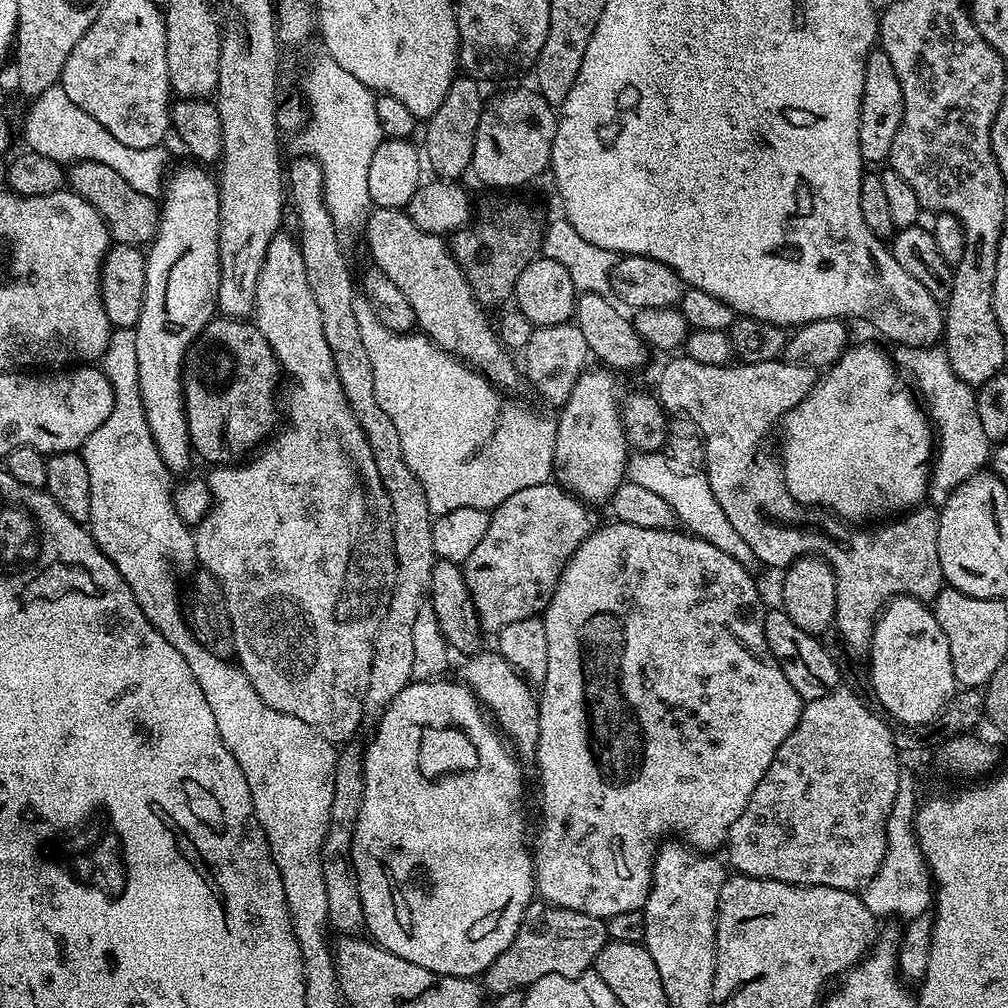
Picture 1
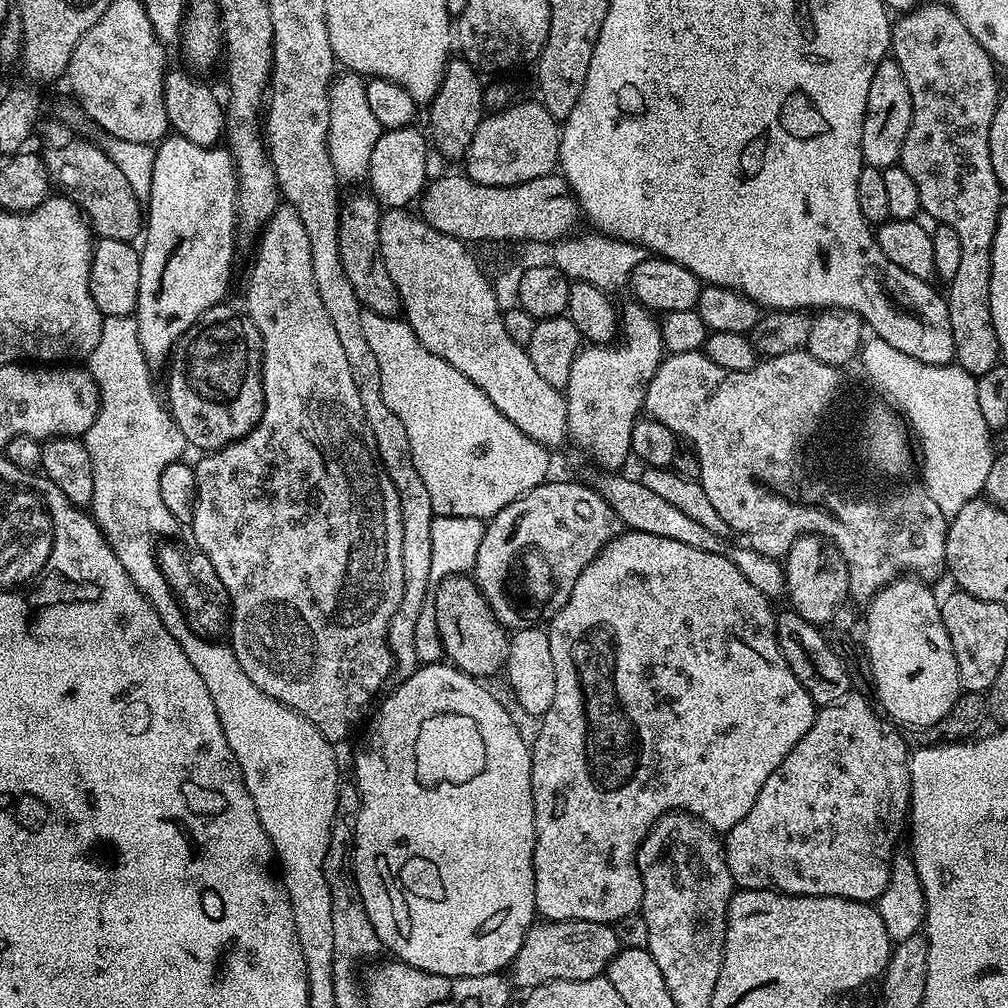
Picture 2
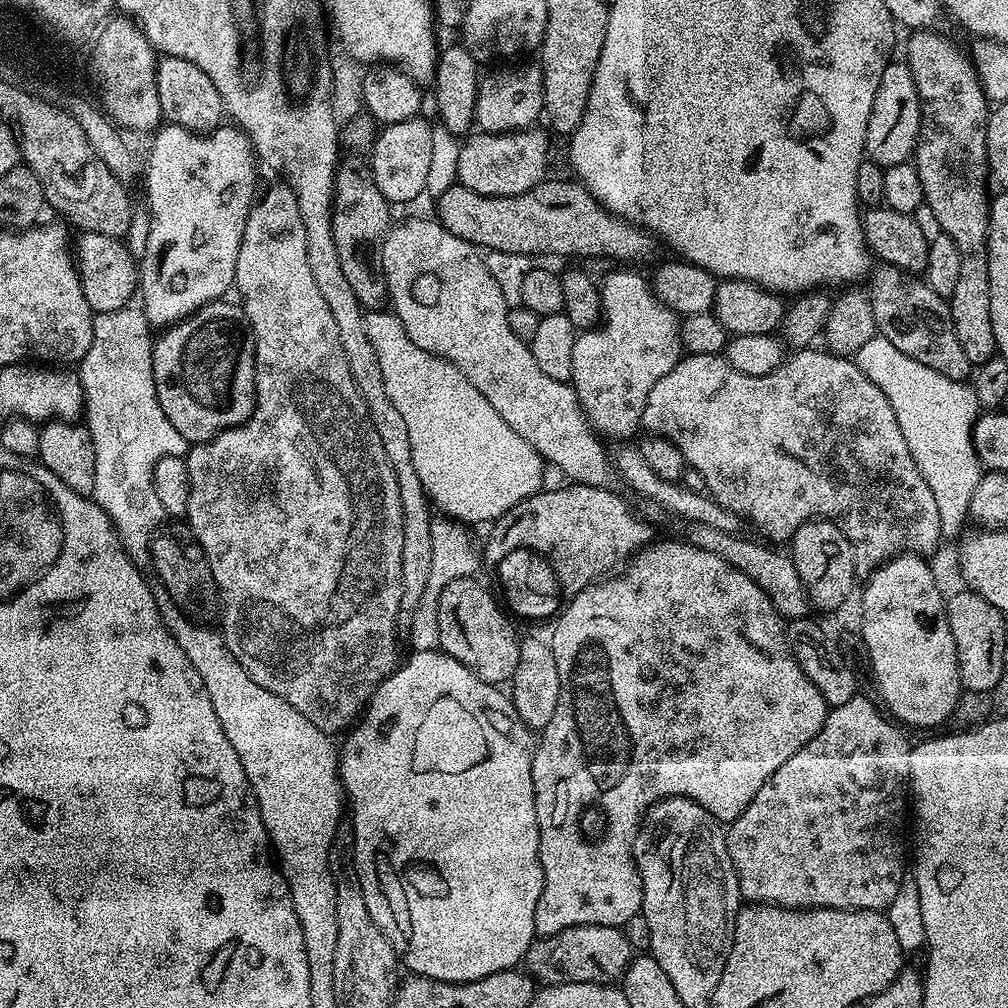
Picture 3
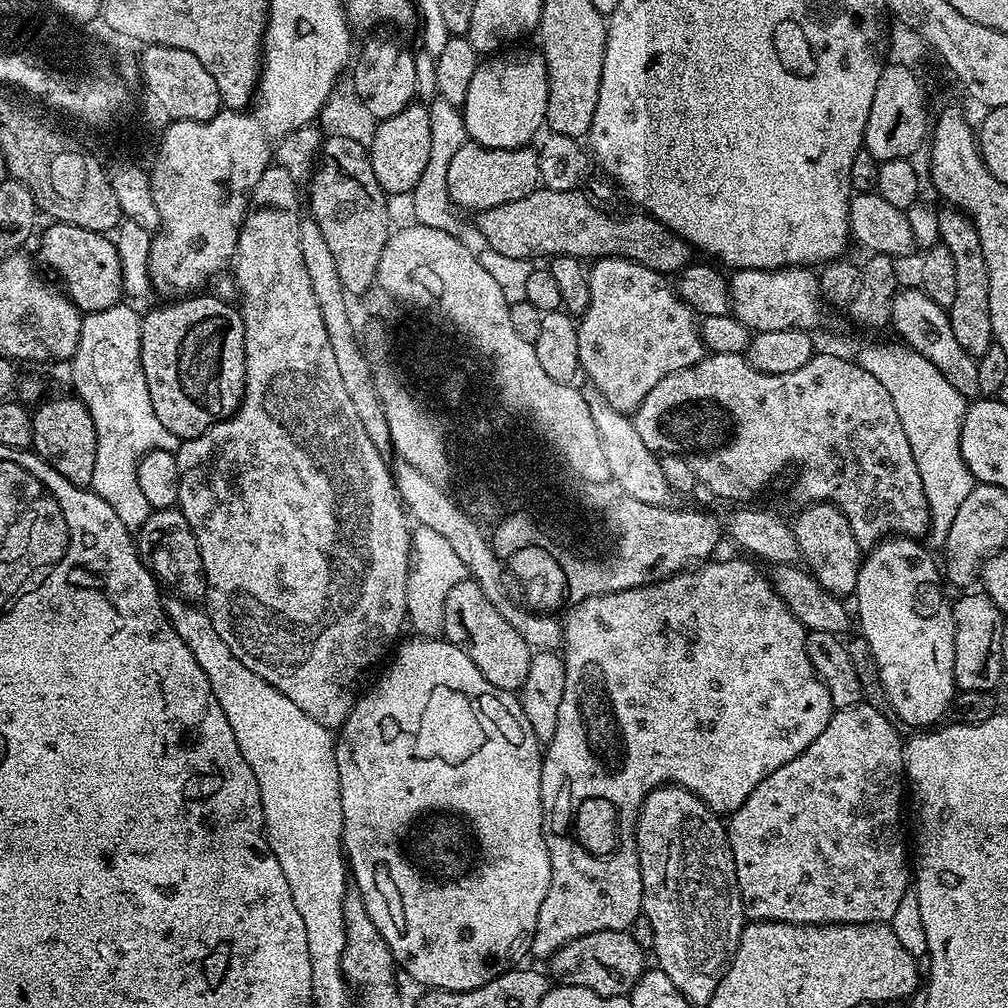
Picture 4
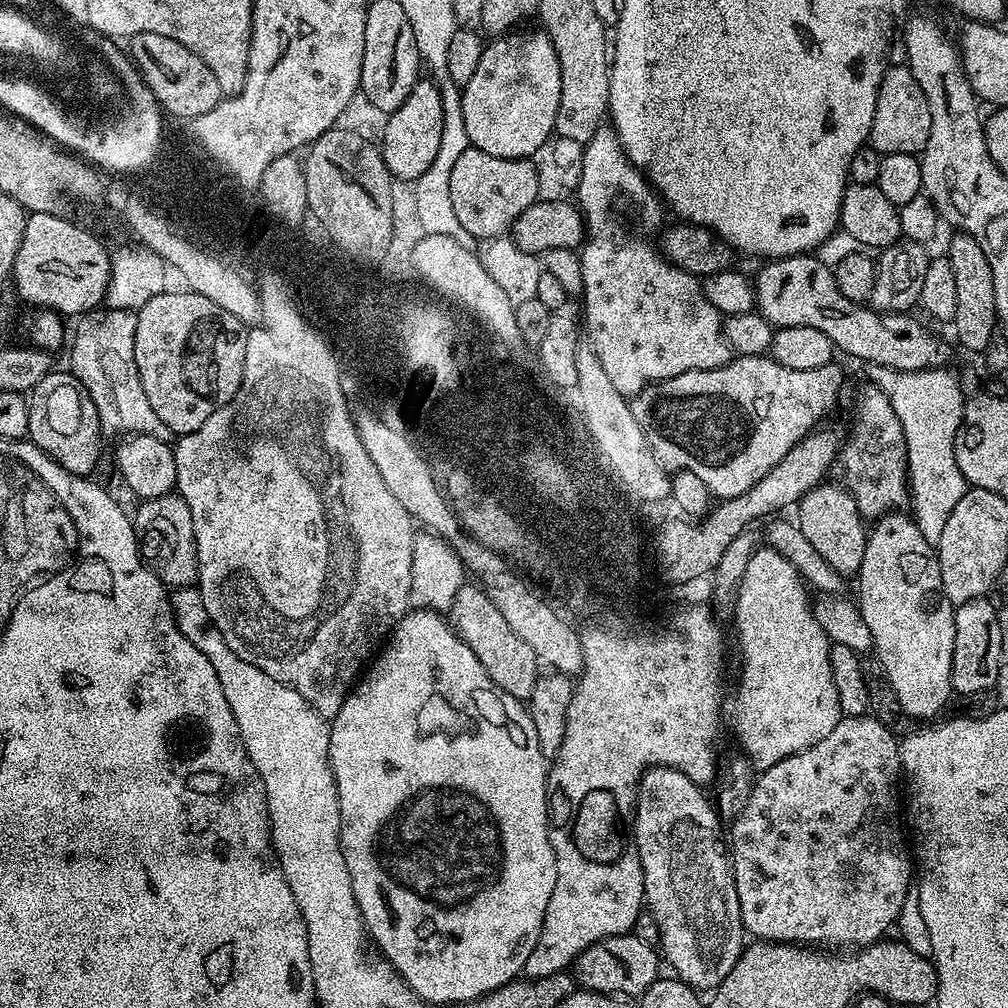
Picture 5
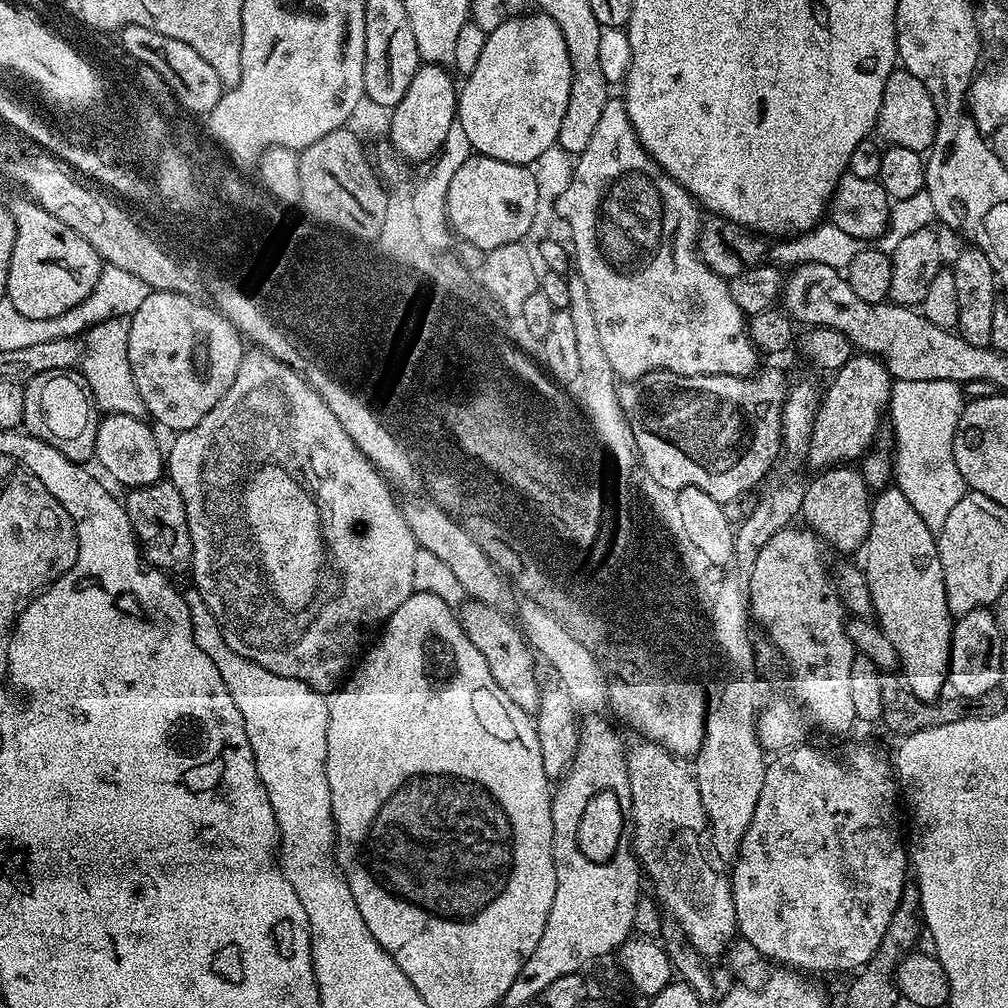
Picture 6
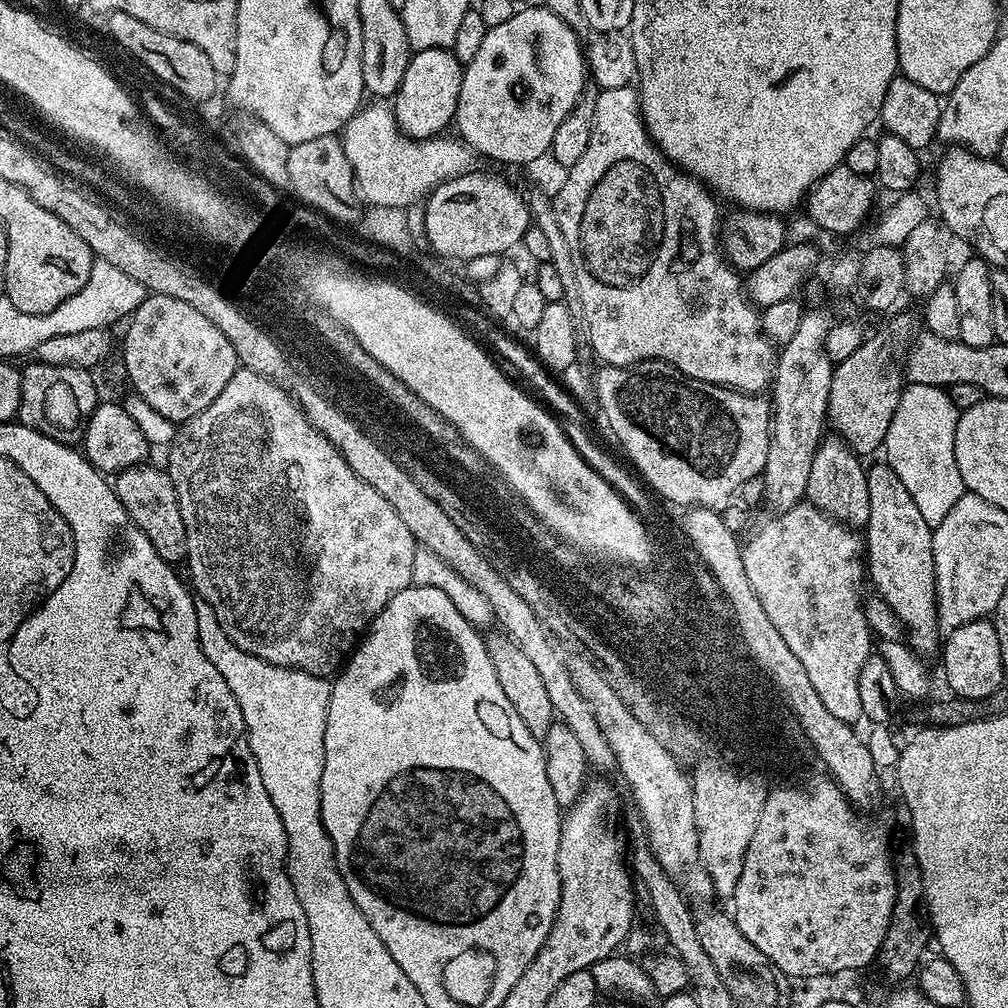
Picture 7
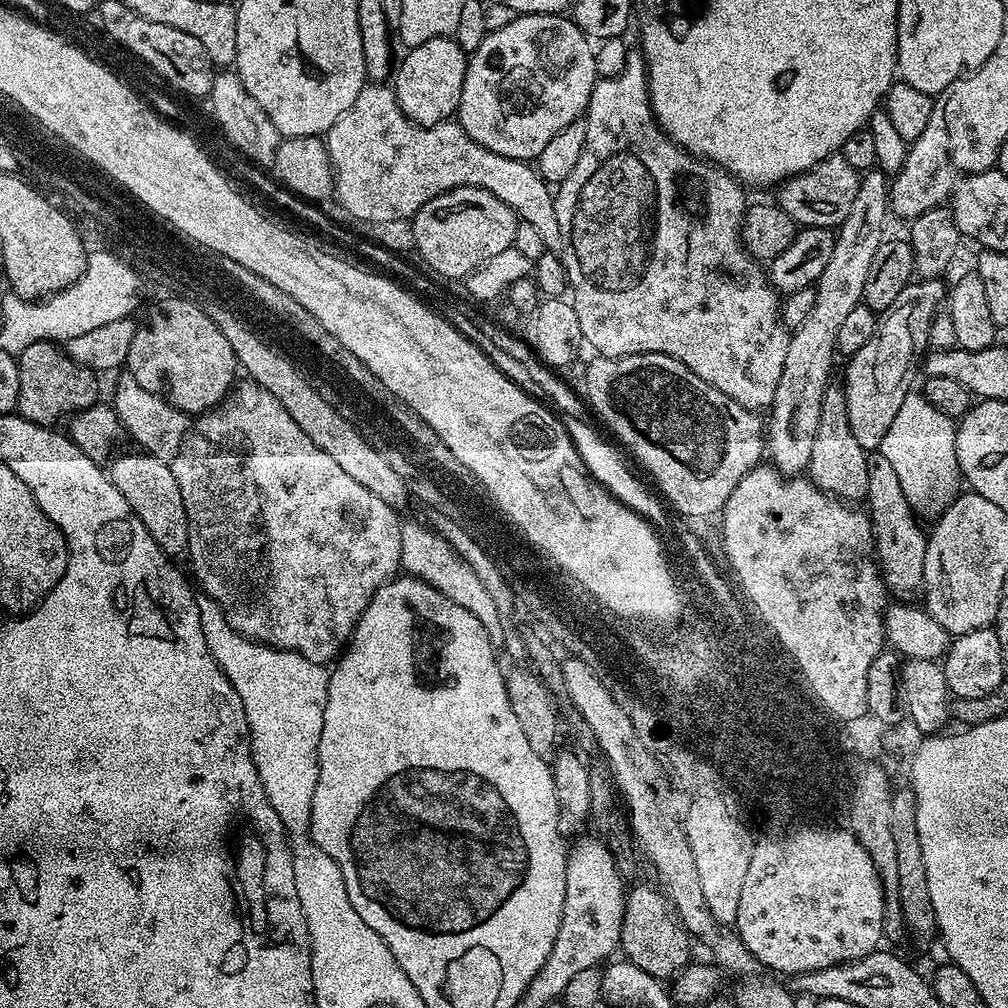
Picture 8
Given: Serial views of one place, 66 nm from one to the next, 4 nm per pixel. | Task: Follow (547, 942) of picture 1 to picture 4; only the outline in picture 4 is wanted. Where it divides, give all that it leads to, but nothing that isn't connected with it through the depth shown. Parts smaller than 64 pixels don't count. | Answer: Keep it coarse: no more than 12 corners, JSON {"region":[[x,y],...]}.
{"region":[[602,930],[550,957],[551,979],[628,996],[646,971],[631,931]]}

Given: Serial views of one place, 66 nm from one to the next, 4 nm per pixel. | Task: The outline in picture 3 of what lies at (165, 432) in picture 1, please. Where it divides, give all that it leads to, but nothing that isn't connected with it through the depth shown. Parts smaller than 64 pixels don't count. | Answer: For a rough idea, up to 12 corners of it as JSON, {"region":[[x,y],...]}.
{"region":[[165,123],[138,296],[163,330],[233,291],[247,132]]}

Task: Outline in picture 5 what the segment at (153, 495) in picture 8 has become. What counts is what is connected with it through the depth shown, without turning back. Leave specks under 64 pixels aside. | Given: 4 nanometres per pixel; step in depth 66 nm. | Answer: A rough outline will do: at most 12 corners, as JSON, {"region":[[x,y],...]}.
{"region":[[179,494],[140,500],[140,558],[165,586],[199,581],[194,518]]}

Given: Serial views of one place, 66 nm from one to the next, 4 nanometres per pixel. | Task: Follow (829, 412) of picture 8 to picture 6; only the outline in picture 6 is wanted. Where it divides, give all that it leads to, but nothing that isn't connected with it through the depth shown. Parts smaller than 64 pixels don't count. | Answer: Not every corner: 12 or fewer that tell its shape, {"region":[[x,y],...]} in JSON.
{"region":[[852,466],[817,471],[799,515],[844,552],[863,549],[872,506]]}

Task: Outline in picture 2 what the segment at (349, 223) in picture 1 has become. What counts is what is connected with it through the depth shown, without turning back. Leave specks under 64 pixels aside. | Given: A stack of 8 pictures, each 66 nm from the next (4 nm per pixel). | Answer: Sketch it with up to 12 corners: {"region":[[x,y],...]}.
{"region":[[365,81],[328,89],[328,153],[341,181],[367,177],[382,131]]}

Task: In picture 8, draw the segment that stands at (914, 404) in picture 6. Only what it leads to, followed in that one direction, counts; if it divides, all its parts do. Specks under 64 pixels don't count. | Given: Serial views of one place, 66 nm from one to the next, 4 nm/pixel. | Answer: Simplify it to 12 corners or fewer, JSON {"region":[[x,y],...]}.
{"region":[[919,391],[879,451],[917,513],[962,491],[957,421]]}

